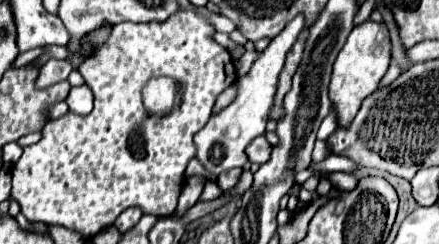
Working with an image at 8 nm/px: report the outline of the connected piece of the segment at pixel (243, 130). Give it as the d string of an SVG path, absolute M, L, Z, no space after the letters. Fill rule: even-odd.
M297 16L295 20L291 20L285 30L271 40L271 44L267 46L267 50L263 54L259 54L259 58L255 60L253 68L249 70L247 76L239 78L239 90L237 90L237 98L233 104L229 104L225 110L221 110L217 116L213 116L203 128L201 132L195 134L195 146L197 146L197 158L199 162L213 172L215 176L243 166L247 162L247 154L245 148L249 146L249 142L255 136L261 136L265 132L265 124L267 124L267 114L269 108L273 106L273 98L275 98L275 90L277 90L277 78L279 72L285 64L285 56L291 50L293 42L297 40L299 32L303 30L303 16Z

